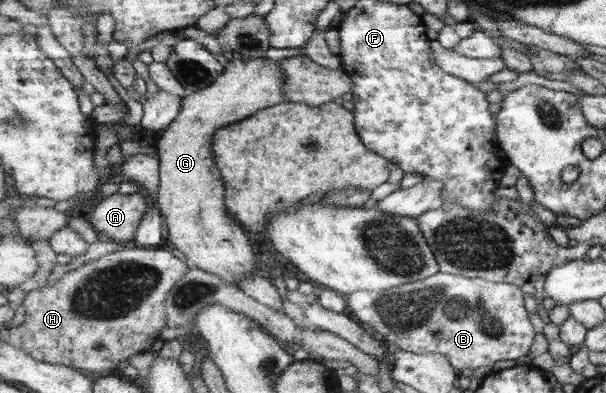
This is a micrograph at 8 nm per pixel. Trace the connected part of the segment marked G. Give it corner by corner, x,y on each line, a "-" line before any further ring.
266,56
233,58
213,85
183,97
180,114
163,132
156,147
160,159
158,206
165,216
166,229
169,230
168,246
181,251
192,266
217,275
234,286
238,286
241,279
250,279
256,275
258,260
256,260
256,252
252,250
253,236
238,220
234,220
234,216
226,206
225,179
222,178
222,172
218,168
212,150
212,138
218,130
229,124
240,122
265,108
286,103
284,82
286,82
286,74
277,61
272,62

